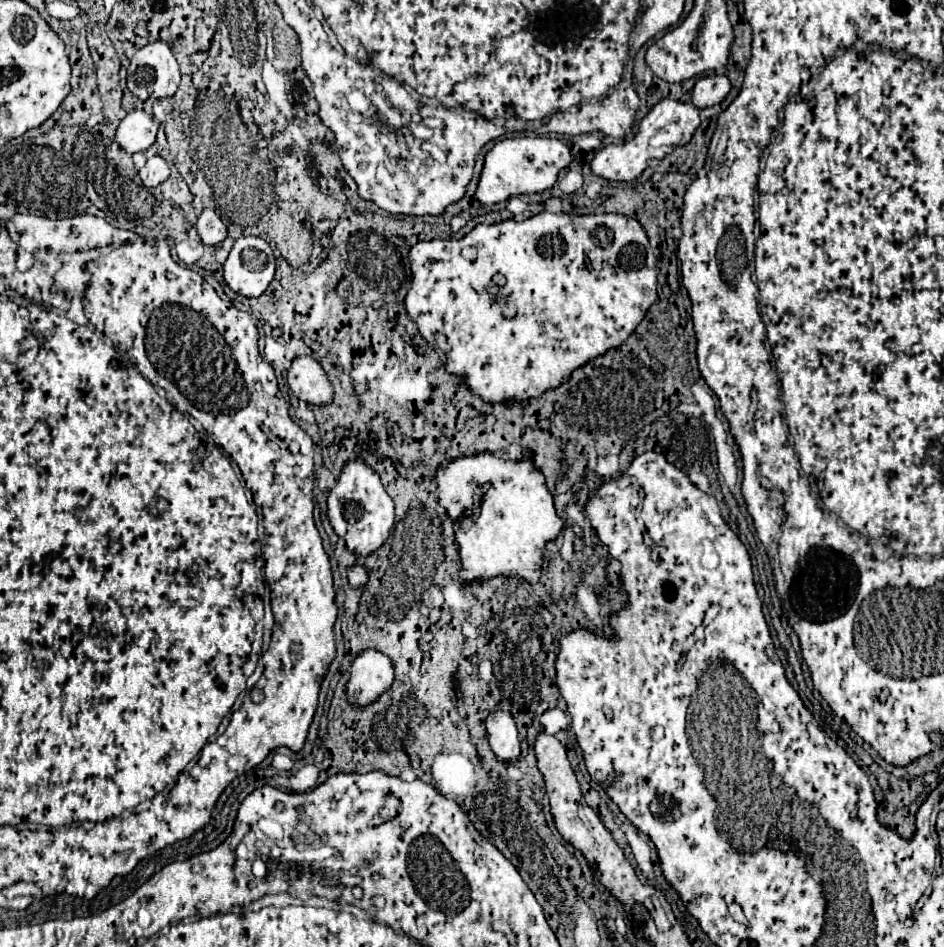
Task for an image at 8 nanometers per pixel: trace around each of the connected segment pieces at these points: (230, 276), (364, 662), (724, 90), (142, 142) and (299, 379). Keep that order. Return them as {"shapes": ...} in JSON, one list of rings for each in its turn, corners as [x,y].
{"shapes":[[[[240,236],[224,262],[224,280],[236,294],[256,298],[272,282],[274,268],[274,252],[266,240]]],[[[378,650],[362,652],[350,666],[346,698],[350,704],[364,708],[376,702],[394,680],[394,666],[388,656]]],[[[704,76],[692,88],[692,104],[696,108],[708,108],[720,104],[730,92],[730,80],[726,76]]],[[[136,108],[130,114],[126,114],[126,118],[120,122],[116,132],[116,142],[128,154],[144,152],[154,144],[156,130],[158,130],[158,124],[152,120],[152,116]]],[[[294,358],[288,370],[288,384],[292,394],[308,404],[326,406],[334,398],[332,384],[314,358]]]]}

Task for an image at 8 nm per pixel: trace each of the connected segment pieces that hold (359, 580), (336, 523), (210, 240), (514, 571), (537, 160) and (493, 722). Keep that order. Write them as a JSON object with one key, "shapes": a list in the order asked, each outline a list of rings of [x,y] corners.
{"shapes":[[[[352,566],[348,570],[348,580],[350,580],[350,586],[354,586],[354,588],[364,586],[368,582],[368,568],[366,566]]],[[[352,460],[344,466],[336,486],[328,496],[328,518],[334,532],[344,540],[346,548],[356,556],[374,554],[388,538],[394,524],[394,502],[386,494],[380,476],[362,460]]],[[[206,208],[206,210],[198,216],[196,230],[198,230],[198,236],[202,238],[202,242],[204,242],[206,246],[216,246],[216,244],[224,242],[226,234],[228,234],[224,222],[220,220],[220,216],[218,216],[212,208]]],[[[480,452],[480,454],[472,454],[472,456],[460,456],[454,460],[448,460],[446,464],[442,464],[436,472],[436,502],[446,508],[448,516],[452,518],[454,524],[454,544],[458,546],[458,554],[460,554],[460,582],[462,584],[470,584],[470,582],[482,582],[482,580],[490,580],[494,576],[514,576],[516,580],[524,580],[524,582],[538,582],[542,576],[542,568],[546,564],[546,542],[556,540],[556,536],[560,534],[560,530],[564,528],[564,518],[560,518],[556,514],[556,506],[554,506],[554,498],[546,486],[546,478],[544,474],[536,468],[534,460],[522,458],[518,462],[514,460],[504,460],[492,452]]],[[[532,136],[532,138],[506,138],[498,140],[484,158],[480,182],[476,186],[476,198],[480,204],[498,204],[518,194],[534,194],[552,188],[558,172],[572,162],[572,154],[566,142],[558,138]]],[[[492,712],[486,718],[488,742],[498,760],[510,762],[520,756],[520,740],[510,712]]]]}

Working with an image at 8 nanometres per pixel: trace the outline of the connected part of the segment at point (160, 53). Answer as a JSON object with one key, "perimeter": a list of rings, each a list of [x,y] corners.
{"perimeter":[[[158,40],[142,46],[128,66],[128,90],[140,98],[168,98],[180,86],[178,62],[172,48]]]}

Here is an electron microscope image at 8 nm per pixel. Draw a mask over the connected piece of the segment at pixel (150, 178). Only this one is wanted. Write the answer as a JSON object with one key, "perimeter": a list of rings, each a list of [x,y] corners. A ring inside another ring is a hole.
{"perimeter":[[[152,156],[152,158],[148,158],[146,166],[144,166],[138,174],[140,174],[142,184],[144,184],[146,188],[154,188],[154,186],[162,184],[162,182],[170,176],[170,168],[168,168],[168,164],[164,162],[164,158]]]}

